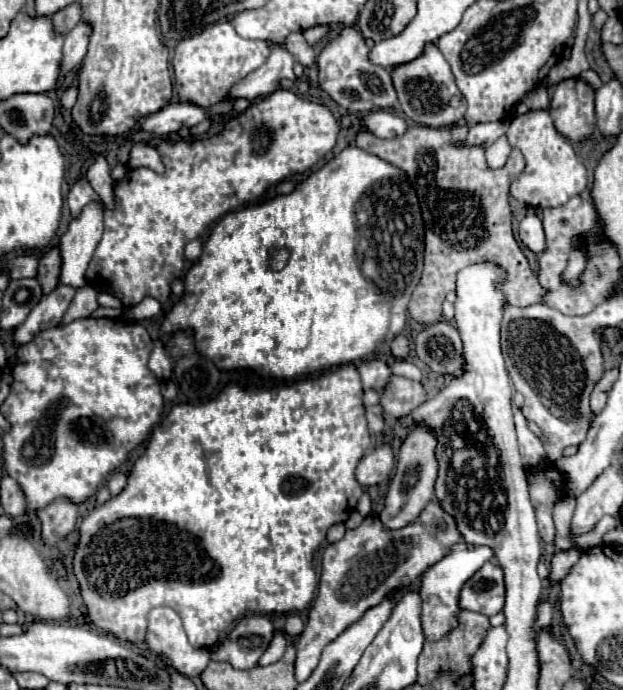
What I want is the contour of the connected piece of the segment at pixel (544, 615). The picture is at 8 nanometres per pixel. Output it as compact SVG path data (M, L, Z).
M543 601L539 605L539 621L537 621L537 631L547 627L551 623L551 615L553 615L553 603L551 601Z

